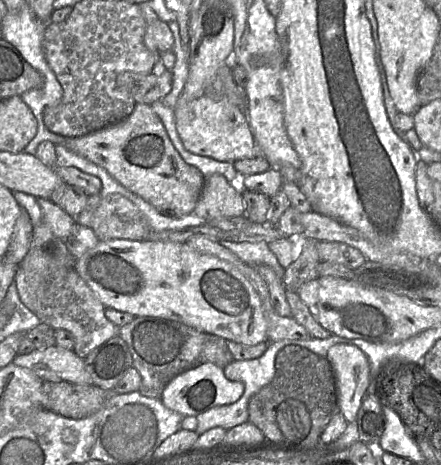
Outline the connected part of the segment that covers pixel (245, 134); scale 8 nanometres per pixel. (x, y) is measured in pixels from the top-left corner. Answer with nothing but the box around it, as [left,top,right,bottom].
[174,85,260,163]

